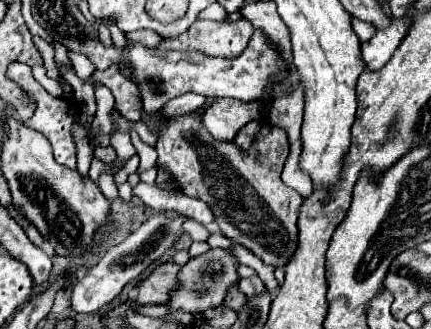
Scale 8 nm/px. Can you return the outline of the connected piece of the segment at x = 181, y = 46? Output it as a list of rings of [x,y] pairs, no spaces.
[[[241,17],[235,23],[196,20],[189,31],[181,33],[179,37],[165,39],[157,47],[161,51],[167,51],[167,49],[177,49],[177,51],[199,49],[211,57],[235,59],[247,49],[251,35],[253,35],[251,23],[245,17]]]

